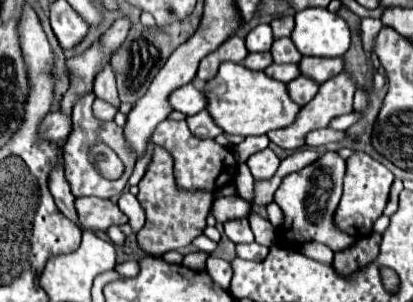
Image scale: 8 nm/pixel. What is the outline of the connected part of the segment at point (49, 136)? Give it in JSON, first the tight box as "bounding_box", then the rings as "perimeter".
{"bounding_box":[39,109,71,141],"perimeter":[[[57,109],[43,119],[39,133],[47,141],[59,141],[71,133],[71,117],[65,115],[61,109]]]}

